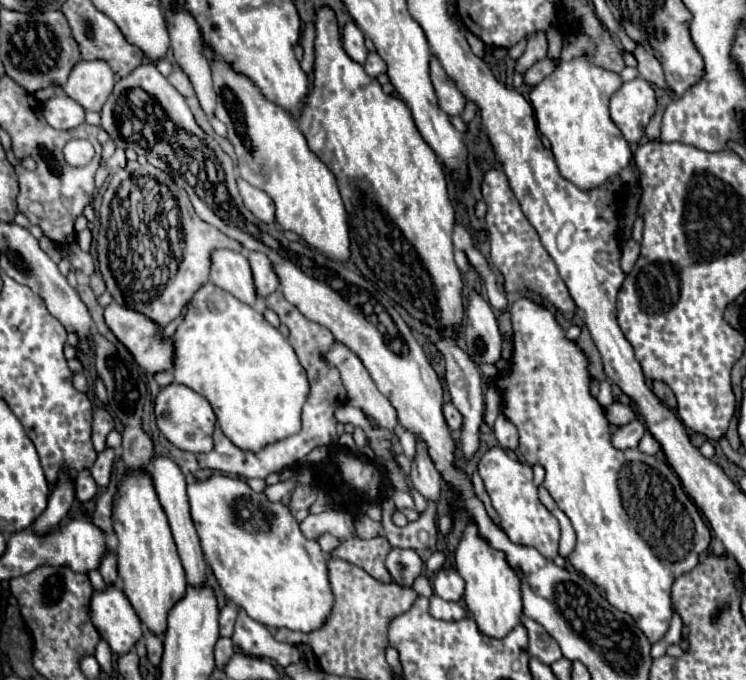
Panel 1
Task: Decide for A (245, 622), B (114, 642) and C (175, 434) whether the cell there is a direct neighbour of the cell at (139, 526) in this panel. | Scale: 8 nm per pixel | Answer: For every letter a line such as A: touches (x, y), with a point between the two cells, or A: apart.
A: apart
B: touches (132, 607)
C: apart

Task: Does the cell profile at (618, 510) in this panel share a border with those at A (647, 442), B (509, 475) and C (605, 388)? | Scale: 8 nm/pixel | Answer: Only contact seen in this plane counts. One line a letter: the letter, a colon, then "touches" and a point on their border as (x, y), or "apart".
A: touches (646, 453)
B: touches (525, 461)
C: touches (599, 403)

